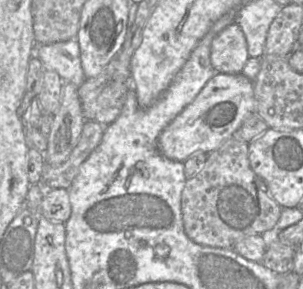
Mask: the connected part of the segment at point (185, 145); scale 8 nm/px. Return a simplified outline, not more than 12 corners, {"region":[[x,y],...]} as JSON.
{"region":[[216,73],[160,133],[185,162],[209,154],[255,113],[253,81]]}

